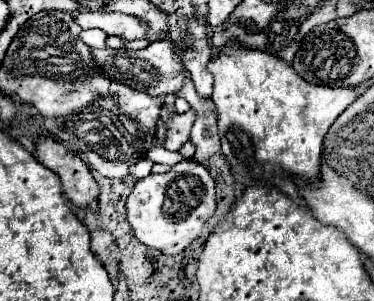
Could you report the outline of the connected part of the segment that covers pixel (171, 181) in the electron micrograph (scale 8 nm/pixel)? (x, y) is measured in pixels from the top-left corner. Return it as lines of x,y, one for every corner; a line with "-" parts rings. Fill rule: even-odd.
180,161
172,165
168,173
140,179
128,197
126,209
128,223
132,225
140,243
160,249
168,255
180,253
200,237
204,225
216,211
214,179
202,163

